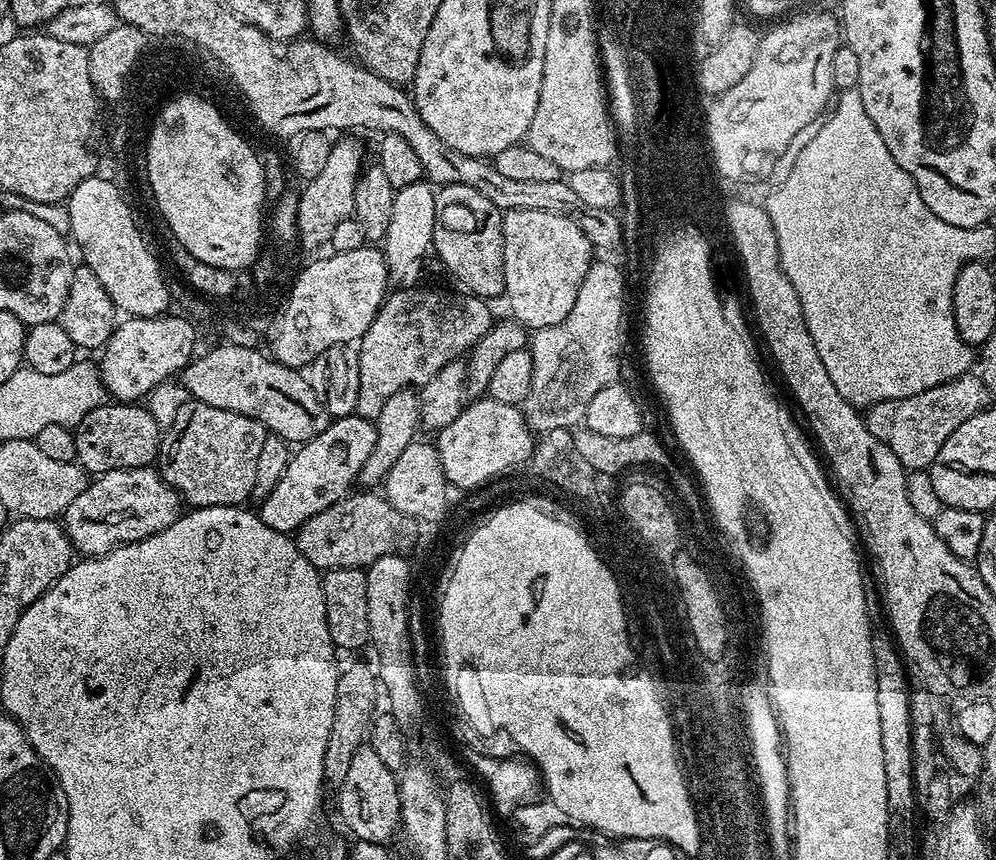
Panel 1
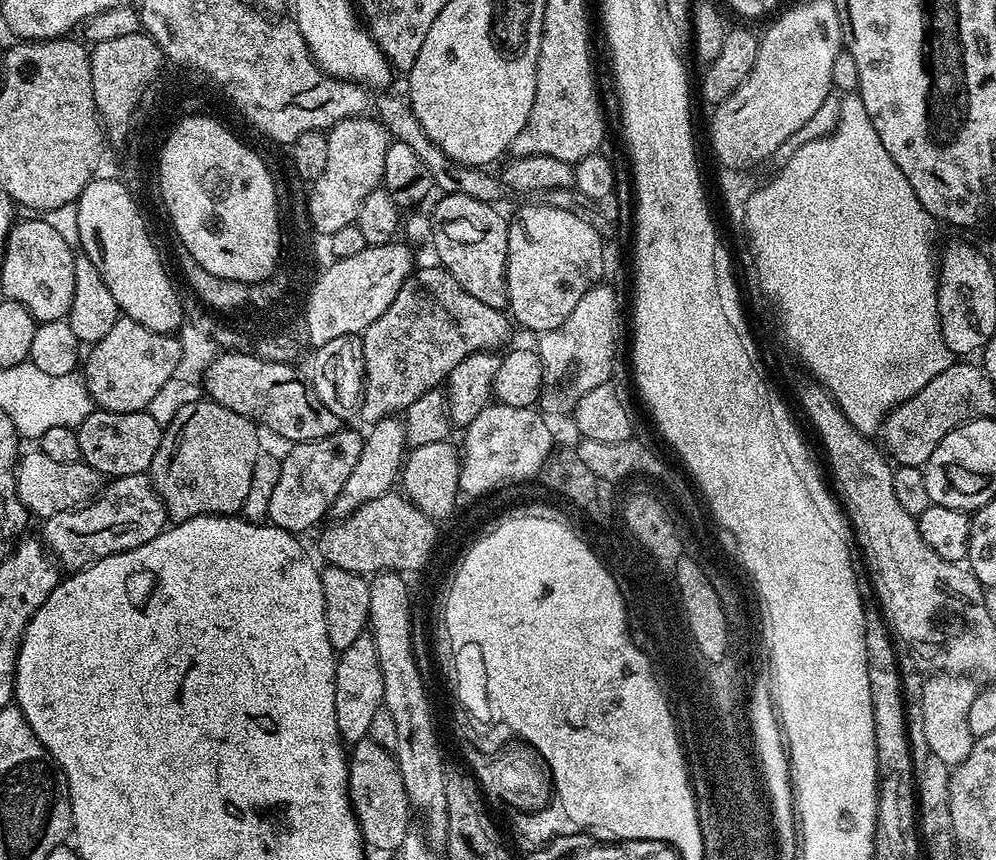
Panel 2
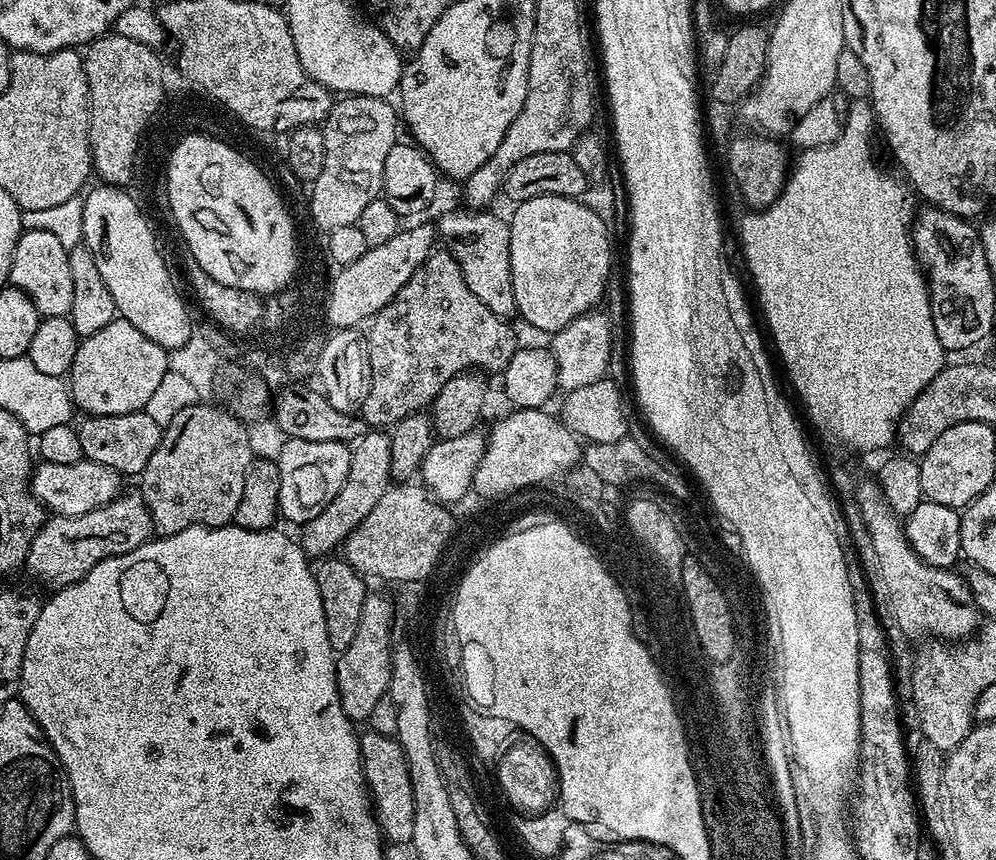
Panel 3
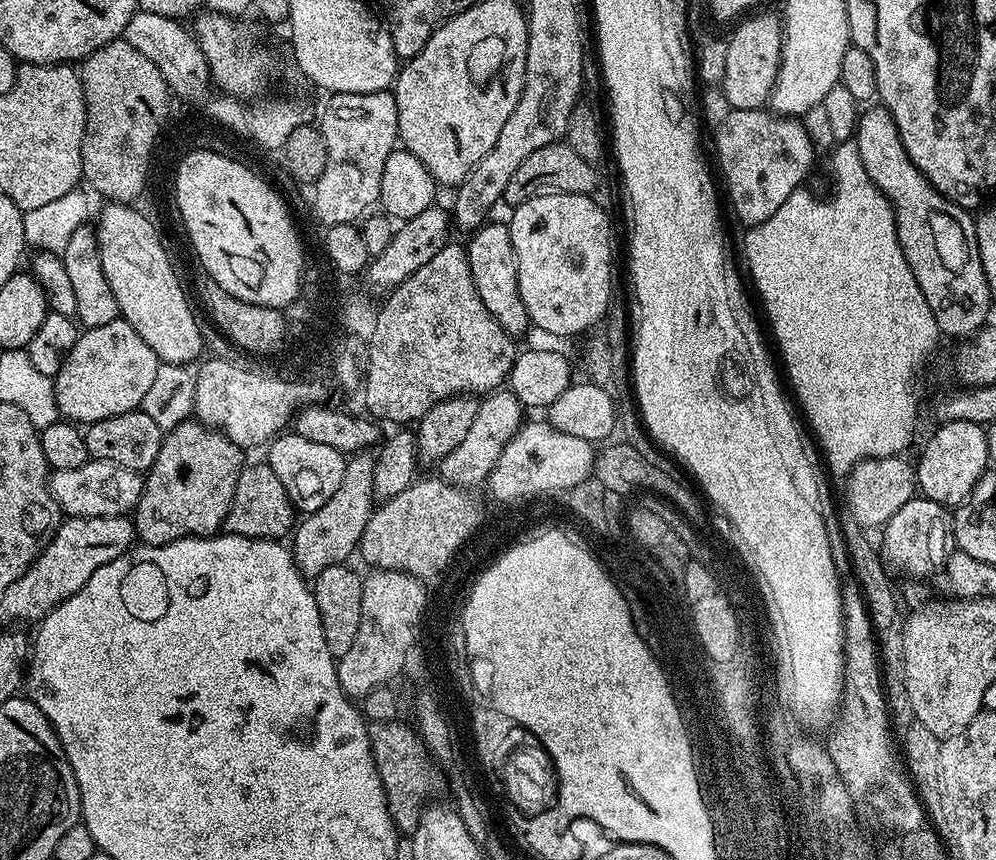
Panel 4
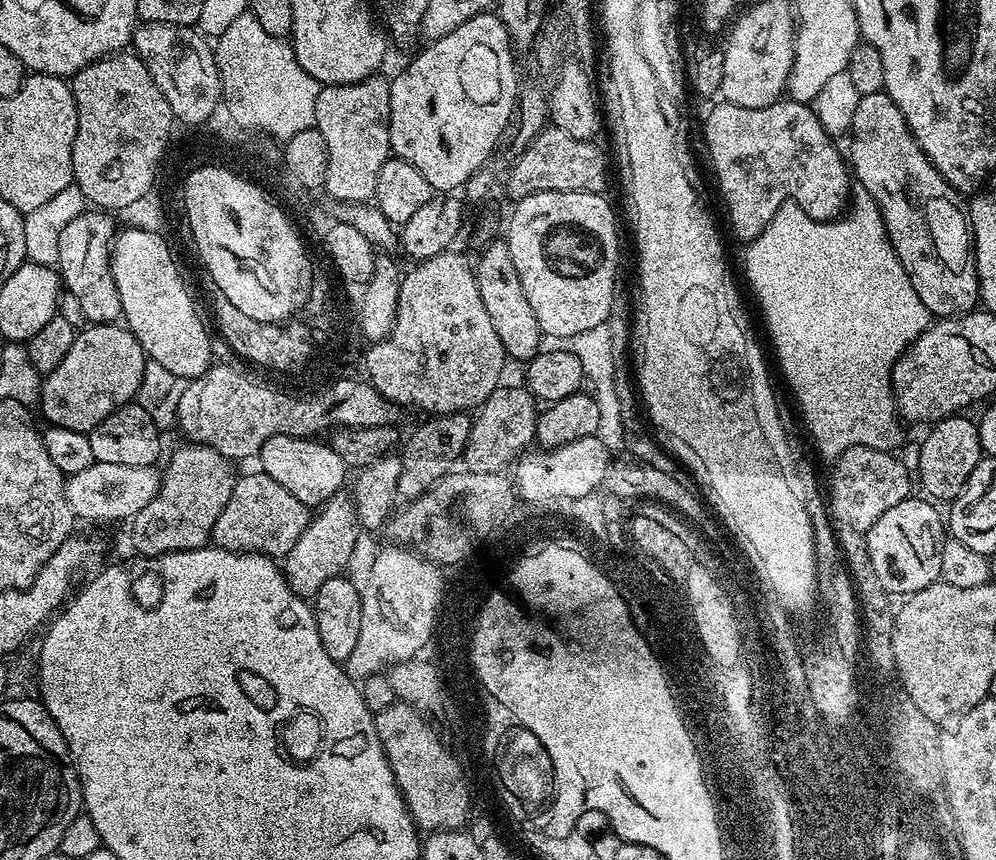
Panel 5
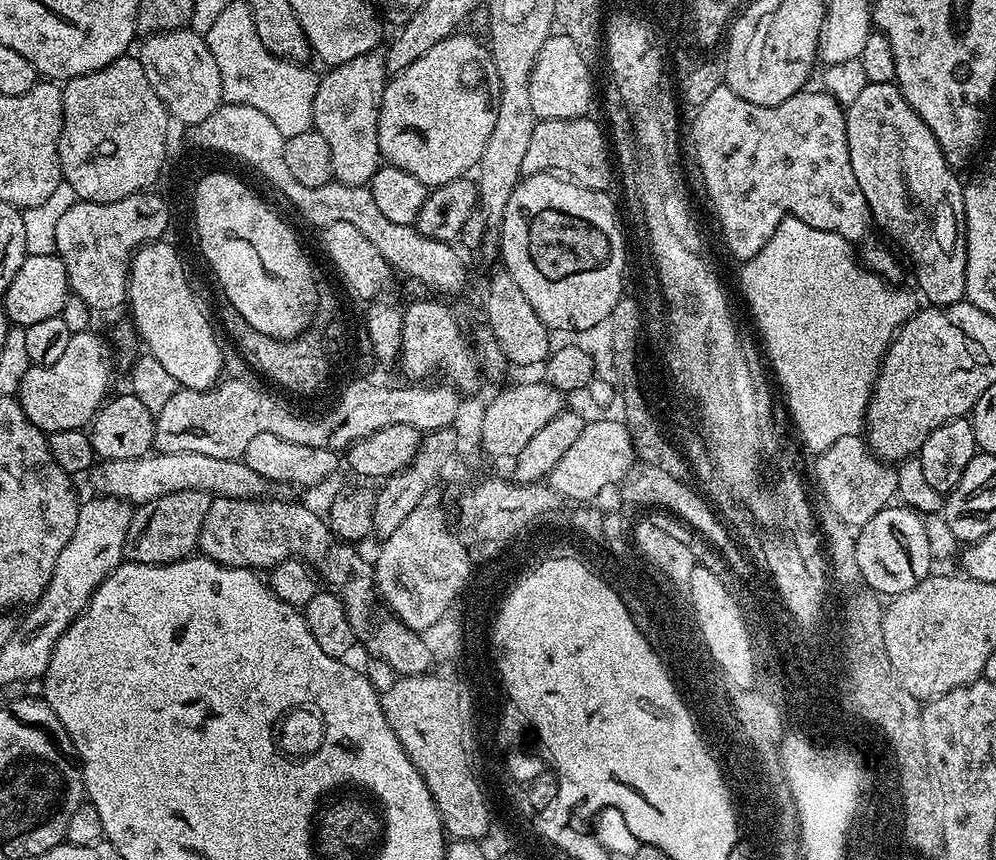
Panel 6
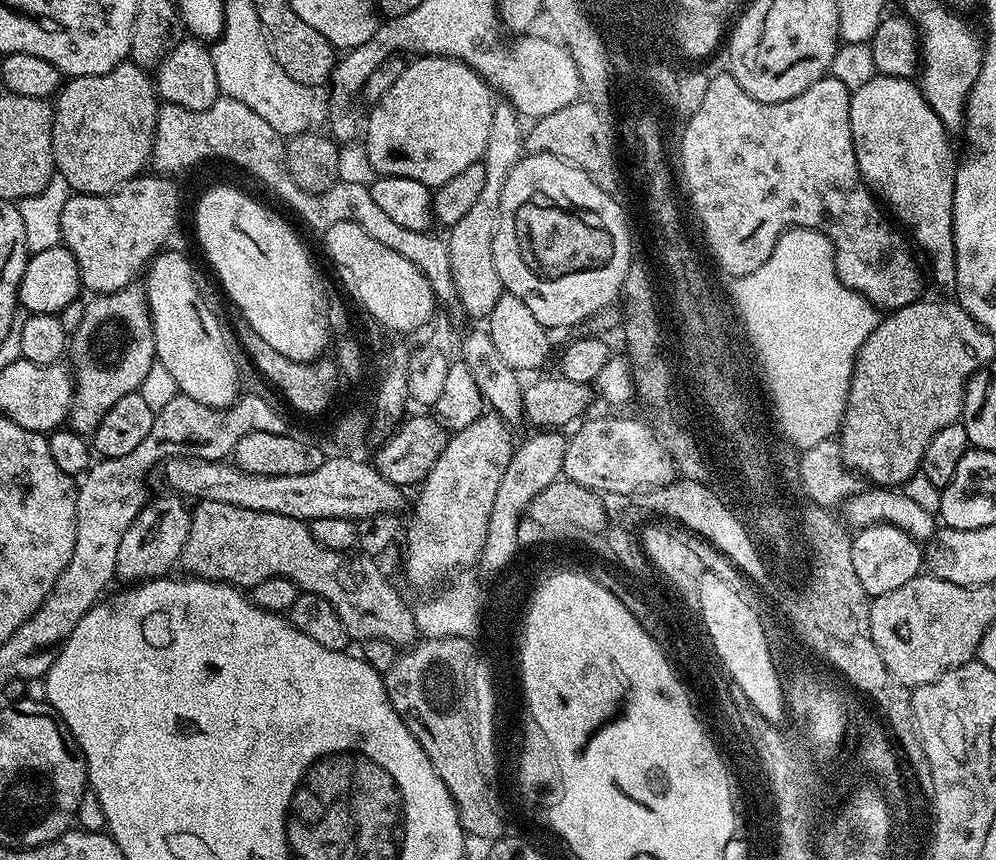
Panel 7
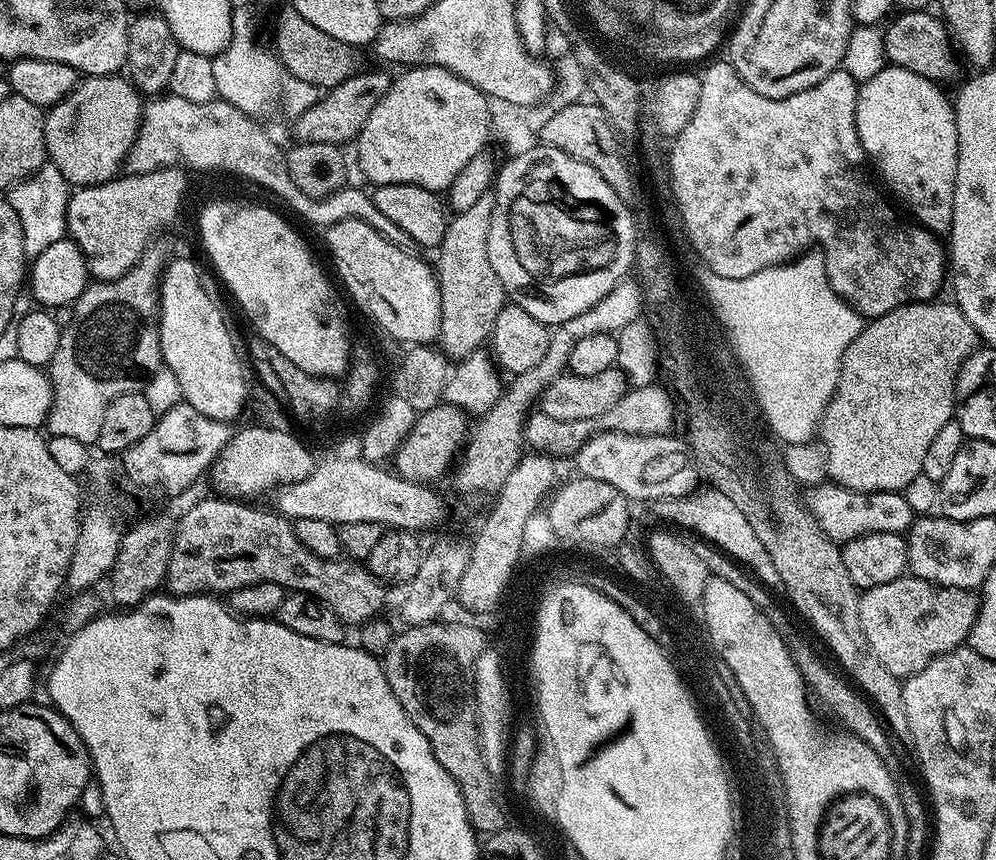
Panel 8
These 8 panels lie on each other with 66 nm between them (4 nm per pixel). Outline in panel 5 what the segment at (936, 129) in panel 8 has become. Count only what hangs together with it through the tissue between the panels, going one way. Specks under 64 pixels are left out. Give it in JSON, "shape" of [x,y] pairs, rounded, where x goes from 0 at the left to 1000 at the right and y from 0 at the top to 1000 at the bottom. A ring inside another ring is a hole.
{"shape":[[[885,105],[864,112],[861,128],[857,128],[851,165],[849,181],[853,187],[854,203],[858,213],[867,219],[873,230],[878,230],[886,249],[892,279],[902,295],[922,347],[926,347],[926,356],[930,356],[932,364],[940,370],[966,367],[969,363],[977,362],[984,348],[984,334],[980,295],[976,286],[976,263],[969,238],[964,238],[965,224],[956,219],[954,212],[950,212],[950,207],[946,207],[946,202],[942,202],[940,194],[932,187],[910,137],[906,137],[906,128],[902,128],[891,107]]]}

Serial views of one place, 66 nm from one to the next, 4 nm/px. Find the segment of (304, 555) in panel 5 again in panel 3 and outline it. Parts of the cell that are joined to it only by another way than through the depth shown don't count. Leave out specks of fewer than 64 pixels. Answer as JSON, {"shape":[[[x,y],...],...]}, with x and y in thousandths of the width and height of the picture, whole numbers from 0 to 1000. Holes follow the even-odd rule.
{"shape":[[[369,500],[360,512],[352,517],[353,536],[351,537],[351,551],[347,551],[347,560],[343,560],[343,570],[331,579],[327,593],[319,598],[319,602],[312,605],[310,609],[304,610],[305,628],[303,636],[310,648],[325,649],[342,636],[349,622],[354,619],[380,588],[380,579],[388,574],[388,570],[395,562],[396,555],[393,549],[393,506],[386,500]]]}

